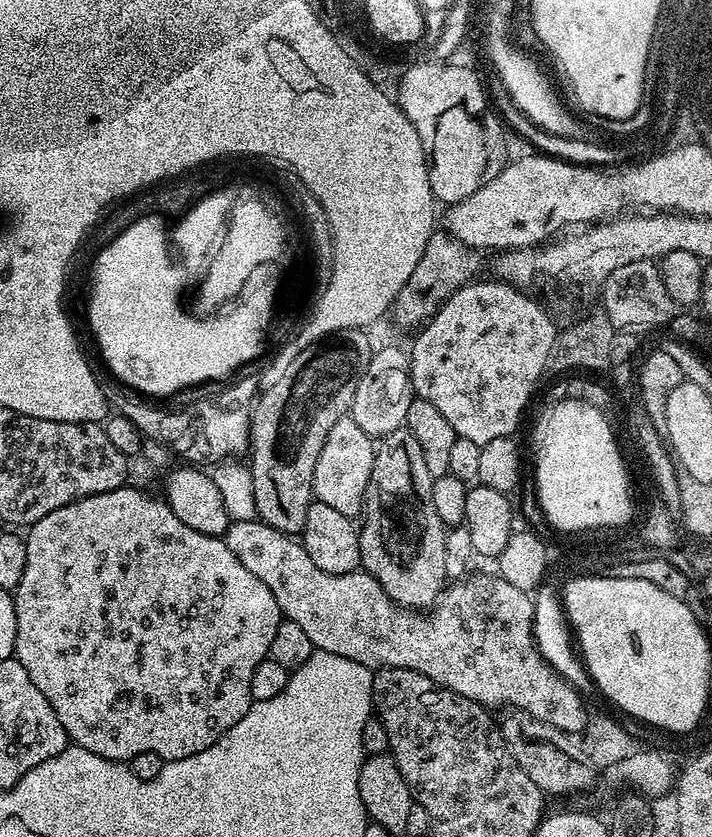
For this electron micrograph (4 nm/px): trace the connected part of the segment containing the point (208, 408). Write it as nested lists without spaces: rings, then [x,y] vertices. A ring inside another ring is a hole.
[[[248,376],[245,380],[238,381],[233,388],[228,388],[225,392],[210,397],[209,400],[196,400],[193,404],[186,405],[185,408],[174,409],[173,412],[167,412],[164,408],[151,408],[150,405],[136,400],[129,408],[123,409],[122,415],[130,418],[130,422],[134,422],[134,426],[138,426],[141,436],[156,439],[166,445],[176,453],[181,461],[200,462],[196,460],[206,459],[209,452],[213,456],[211,459],[219,462],[229,458],[243,457],[249,451],[252,434],[252,410],[257,396],[256,380],[254,377]]]

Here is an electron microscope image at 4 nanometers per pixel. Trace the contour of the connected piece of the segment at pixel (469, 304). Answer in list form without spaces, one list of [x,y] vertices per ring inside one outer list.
[[[495,278],[483,280],[457,290],[415,333],[416,341],[410,347],[413,393],[421,400],[434,402],[446,422],[454,426],[459,439],[478,442],[481,446],[515,433],[544,367],[549,367],[558,331],[548,317],[549,309],[539,299]]]

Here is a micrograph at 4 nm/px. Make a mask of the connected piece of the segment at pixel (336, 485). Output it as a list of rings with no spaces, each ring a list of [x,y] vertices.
[[[351,415],[338,418],[330,434],[326,434],[326,446],[322,446],[322,454],[318,454],[318,466],[314,466],[313,497],[341,514],[359,517],[364,492],[371,478],[371,470],[374,469],[376,449],[373,437],[368,436],[366,430],[352,420]]]

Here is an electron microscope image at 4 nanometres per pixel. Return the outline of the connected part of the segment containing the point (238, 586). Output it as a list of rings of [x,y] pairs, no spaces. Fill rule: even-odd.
[[[125,486],[118,490],[106,490],[106,494],[94,494],[70,502],[66,506],[58,506],[58,510],[46,514],[46,518],[38,518],[38,522],[34,522],[27,529],[24,536],[26,570],[22,570],[22,582],[18,582],[18,586],[14,589],[16,601],[14,658],[22,666],[26,666],[26,674],[30,674],[30,682],[34,682],[34,686],[38,686],[38,690],[42,690],[46,702],[50,702],[50,706],[54,706],[54,714],[58,714],[58,722],[62,722],[69,741],[75,747],[85,748],[102,758],[117,762],[131,762],[138,754],[146,754],[147,752],[158,754],[167,762],[178,758],[190,758],[190,754],[202,754],[202,750],[206,750],[206,746],[214,746],[214,742],[218,742],[218,738],[222,738],[222,734],[226,734],[226,730],[230,730],[230,726],[234,726],[234,722],[238,722],[238,718],[242,718],[242,714],[246,714],[246,710],[250,710],[250,706],[254,702],[250,694],[250,678],[254,674],[254,670],[258,670],[260,663],[269,659],[268,647],[270,642],[274,642],[274,634],[278,631],[282,613],[278,602],[274,602],[274,594],[270,594],[270,590],[266,590],[264,583],[259,578],[254,578],[254,574],[250,574],[250,570],[246,570],[246,566],[242,566],[242,562],[238,562],[238,558],[234,558],[234,550],[230,550],[230,546],[226,546],[226,542],[221,537],[198,534],[198,530],[190,530],[190,526],[186,526],[186,522],[181,522],[178,519],[178,514],[174,514],[174,510],[170,510],[170,506],[163,499],[155,500],[154,497],[147,496],[142,489],[132,487]]]

